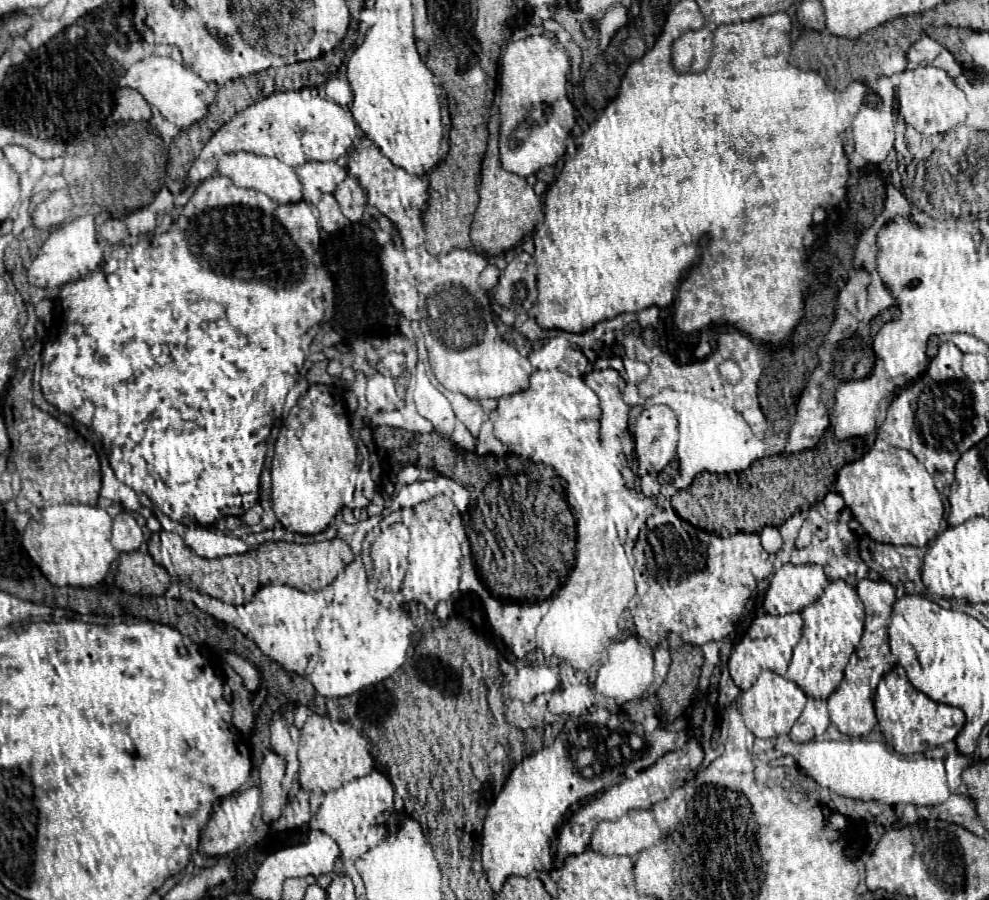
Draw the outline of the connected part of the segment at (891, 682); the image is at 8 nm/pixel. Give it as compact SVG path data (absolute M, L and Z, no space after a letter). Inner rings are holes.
M896 665L888 675L884 675L880 679L876 697L874 697L874 713L882 727L884 737L902 755L936 749L936 747L956 739L956 735L960 733L960 729L964 727L964 721L966 721L966 717L960 709L944 705L944 703L936 703L936 701L928 699L926 695L922 695L920 691L916 691L908 683L904 669L900 665Z

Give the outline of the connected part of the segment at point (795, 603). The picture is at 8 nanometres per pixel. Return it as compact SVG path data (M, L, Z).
M786 563L772 575L764 599L764 609L770 615L802 611L820 597L826 583L828 579L820 565Z

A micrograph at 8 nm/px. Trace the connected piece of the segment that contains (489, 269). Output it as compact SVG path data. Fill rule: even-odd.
M486 265L486 269L482 271L480 275L480 287L484 291L490 291L490 289L496 289L498 287L498 279L500 279L500 271L496 265Z

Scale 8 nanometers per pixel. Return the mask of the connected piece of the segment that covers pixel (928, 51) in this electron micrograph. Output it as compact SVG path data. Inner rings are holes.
M922 35L910 49L908 49L908 61L914 63L914 65L924 65L924 63L930 63L938 53L940 53L940 45L930 39L928 35Z

